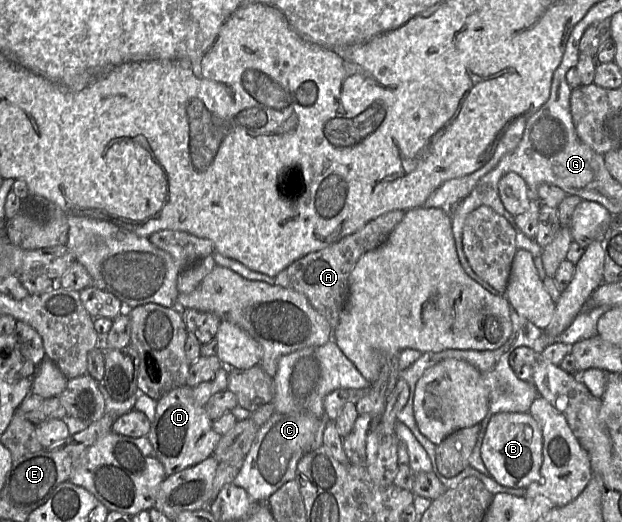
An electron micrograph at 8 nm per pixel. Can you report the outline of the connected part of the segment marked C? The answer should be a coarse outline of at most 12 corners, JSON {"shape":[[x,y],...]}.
{"shape":[[332,339],[280,357],[232,482],[267,503],[323,445],[324,398],[371,385]]}

